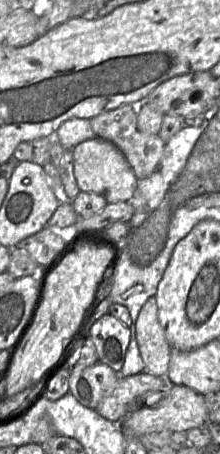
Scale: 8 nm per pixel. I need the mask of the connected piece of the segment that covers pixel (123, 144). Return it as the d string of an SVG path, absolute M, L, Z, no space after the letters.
M125 104L90 119L95 137L112 142L123 153L137 179L150 176L159 166L166 142L159 134L146 134L137 126L137 105Z

